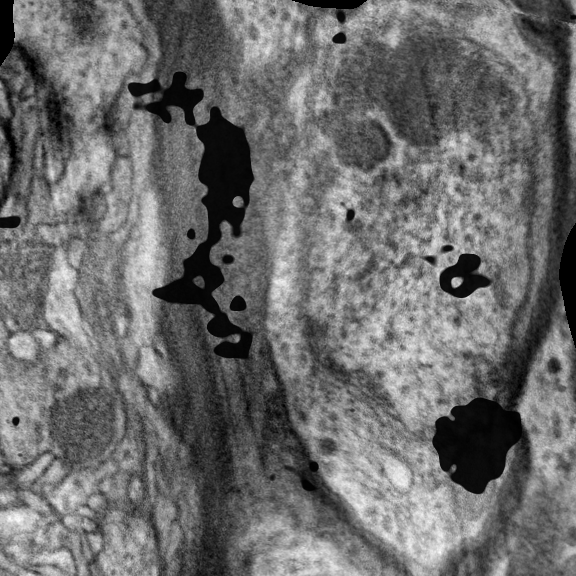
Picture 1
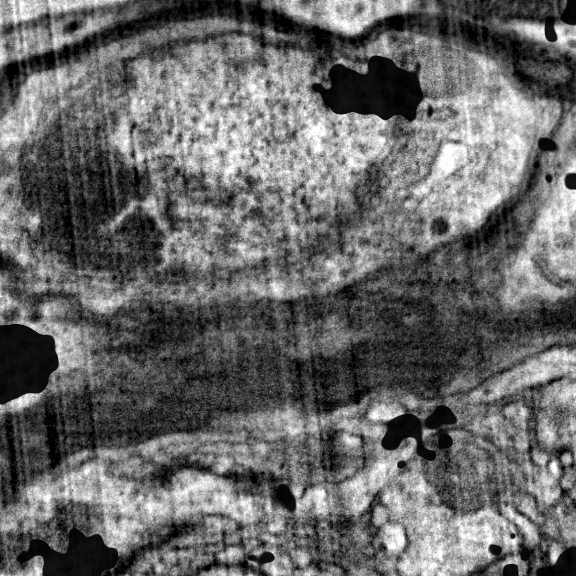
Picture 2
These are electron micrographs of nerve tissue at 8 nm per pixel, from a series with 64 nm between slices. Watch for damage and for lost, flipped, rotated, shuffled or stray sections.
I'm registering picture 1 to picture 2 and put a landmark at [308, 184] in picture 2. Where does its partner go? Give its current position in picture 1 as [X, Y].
[378, 326]

